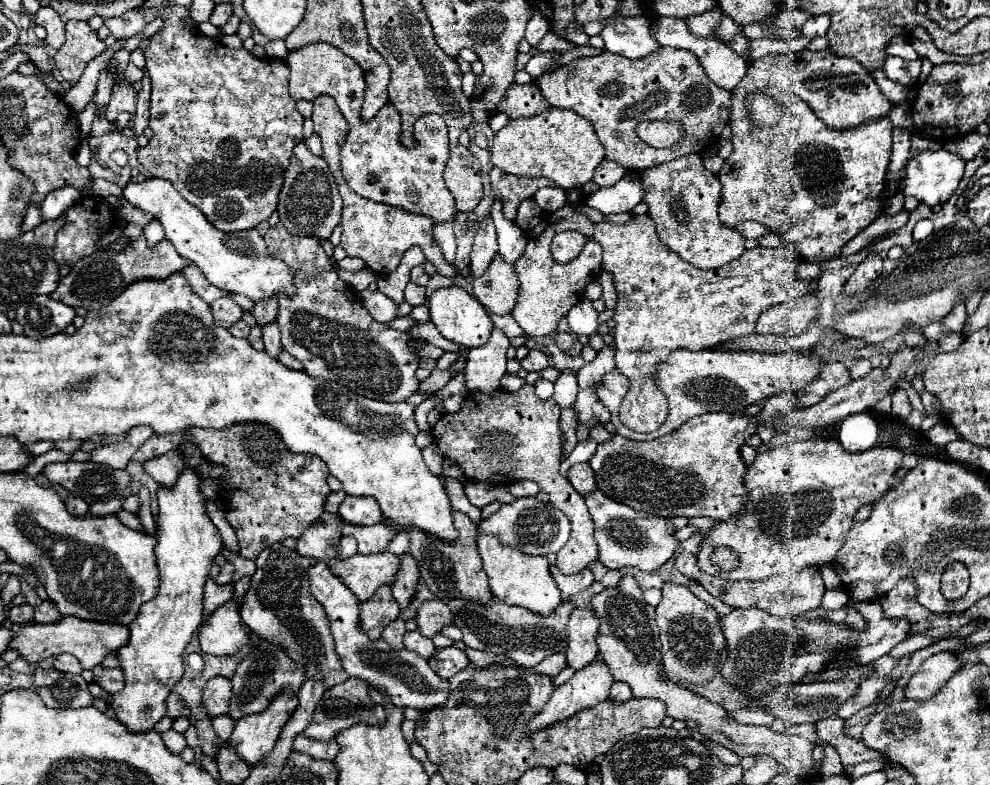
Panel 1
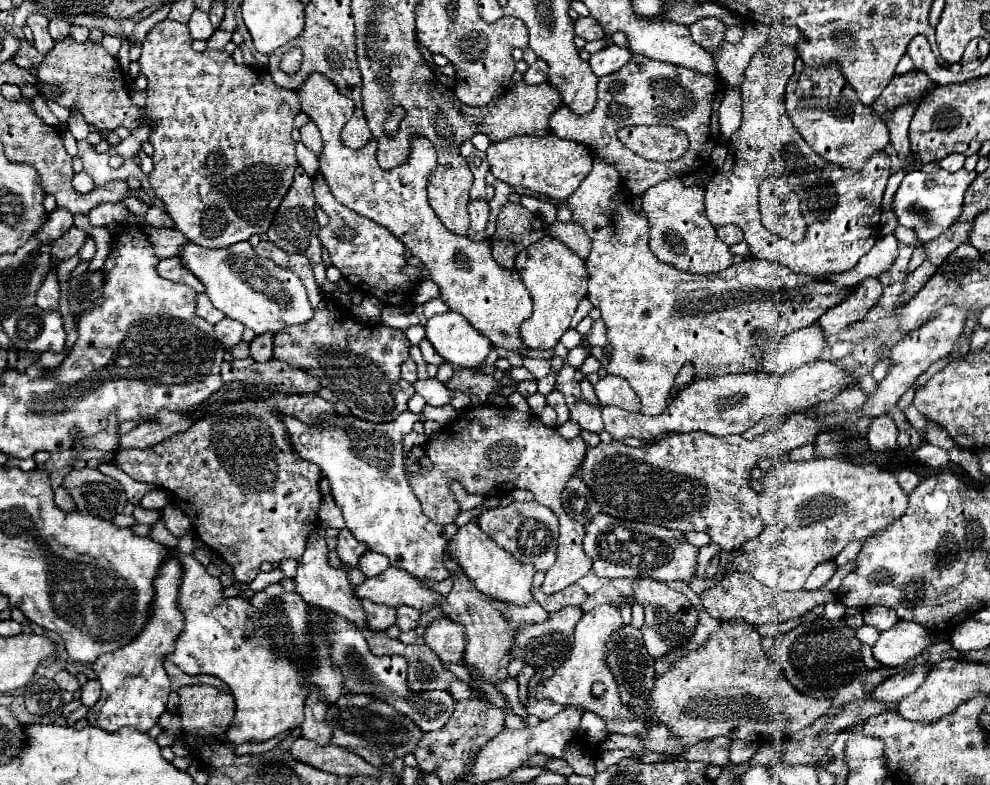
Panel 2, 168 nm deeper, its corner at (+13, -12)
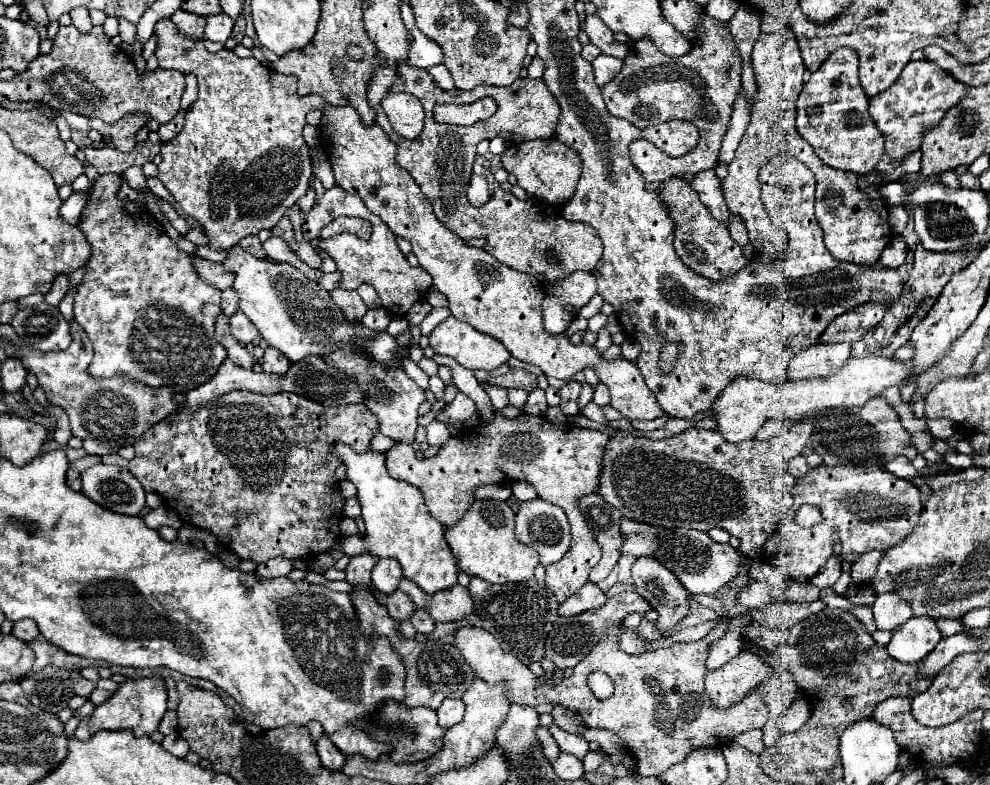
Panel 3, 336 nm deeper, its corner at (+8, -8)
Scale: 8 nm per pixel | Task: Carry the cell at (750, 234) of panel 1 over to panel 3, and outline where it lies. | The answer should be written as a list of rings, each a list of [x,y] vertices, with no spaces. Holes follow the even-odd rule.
[[[707,169],[707,171],[697,173],[689,185],[699,195],[699,201],[713,213],[713,217],[727,225],[729,223],[729,209],[725,205],[721,183],[719,183],[715,171]]]

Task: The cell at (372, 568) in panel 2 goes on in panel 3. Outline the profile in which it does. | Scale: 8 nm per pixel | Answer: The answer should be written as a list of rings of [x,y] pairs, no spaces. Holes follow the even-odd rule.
[[[381,559],[377,563],[377,567],[373,569],[371,577],[373,577],[373,585],[381,593],[389,595],[389,593],[397,591],[397,587],[399,587],[399,581],[403,577],[401,565],[397,565],[397,561],[393,561],[393,559]]]

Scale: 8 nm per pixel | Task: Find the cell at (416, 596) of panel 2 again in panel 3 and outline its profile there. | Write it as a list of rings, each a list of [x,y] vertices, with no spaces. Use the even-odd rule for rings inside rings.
[[[401,579],[399,589],[405,591],[413,599],[417,609],[429,611],[429,615],[435,621],[443,621],[443,623],[447,623],[447,621],[461,621],[461,619],[465,619],[467,615],[471,615],[475,611],[473,597],[471,597],[469,589],[461,587],[461,585],[455,585],[455,587],[447,589],[447,591],[435,593],[433,597],[423,593],[423,589],[415,587],[407,579]]]

